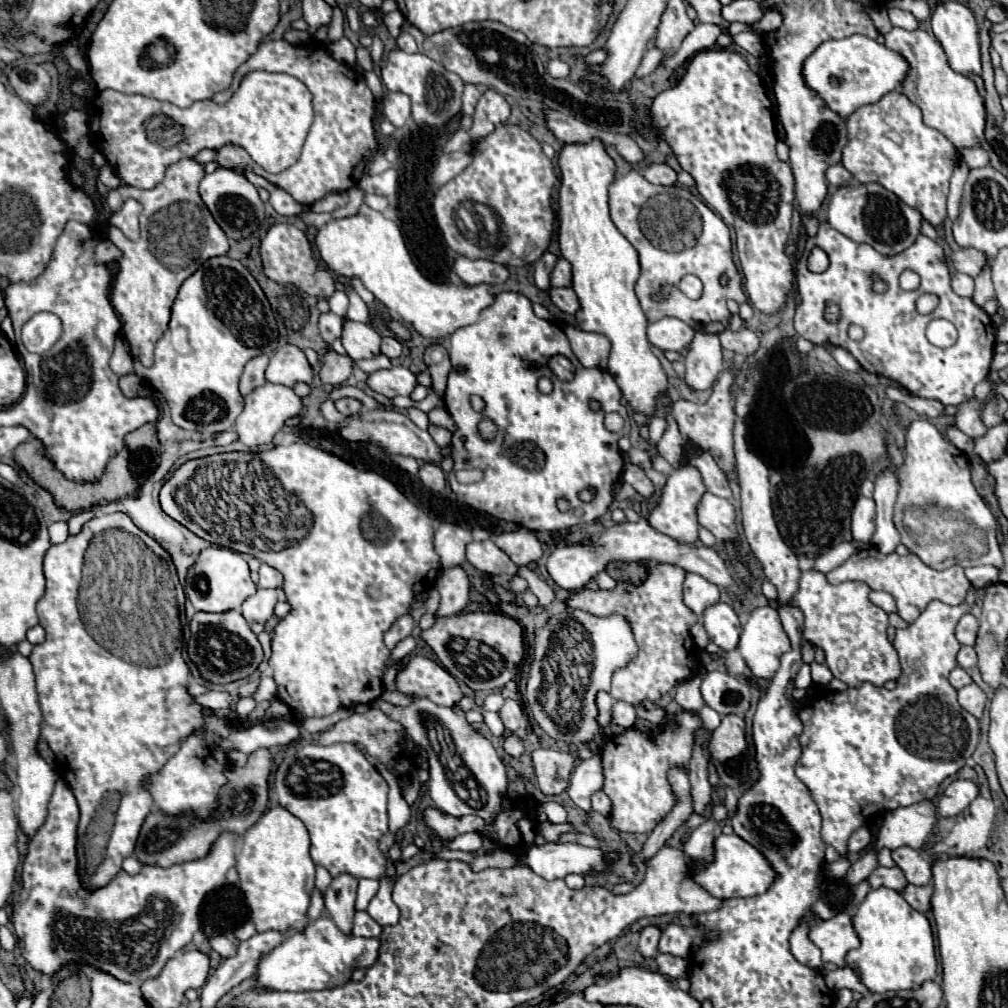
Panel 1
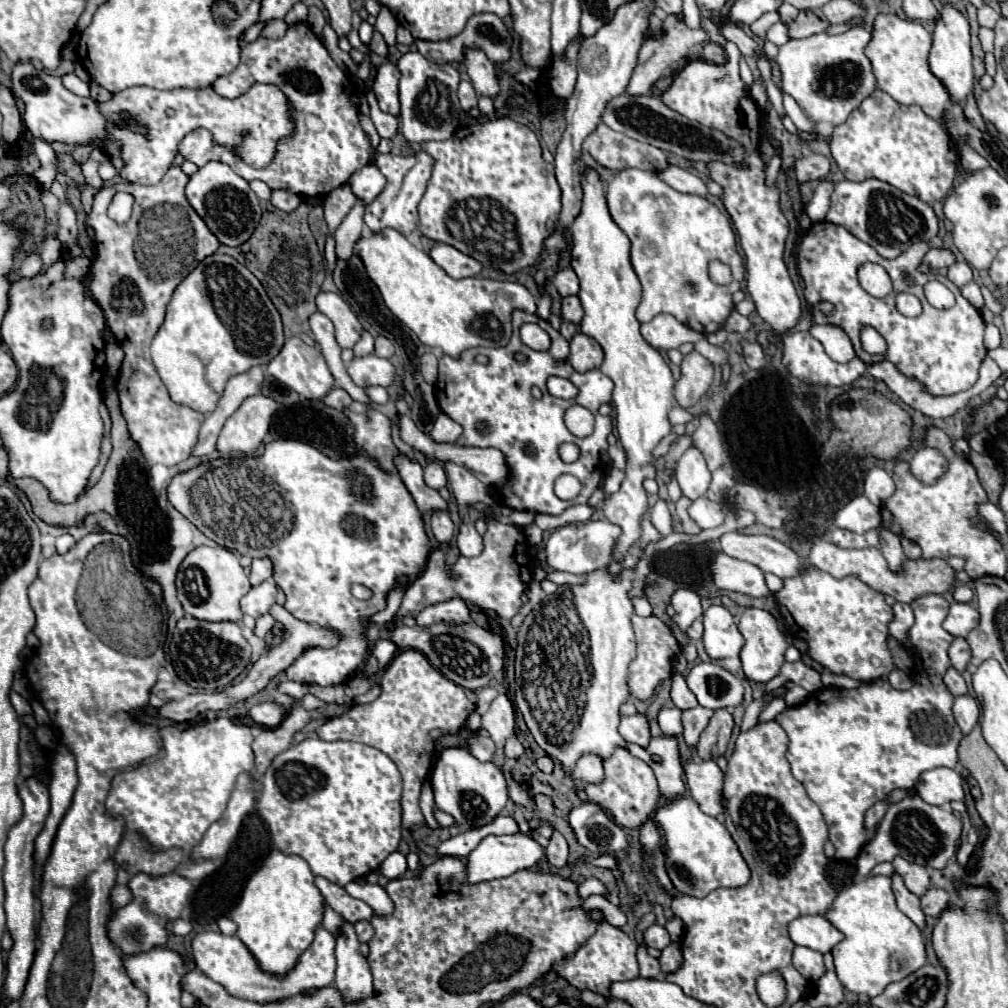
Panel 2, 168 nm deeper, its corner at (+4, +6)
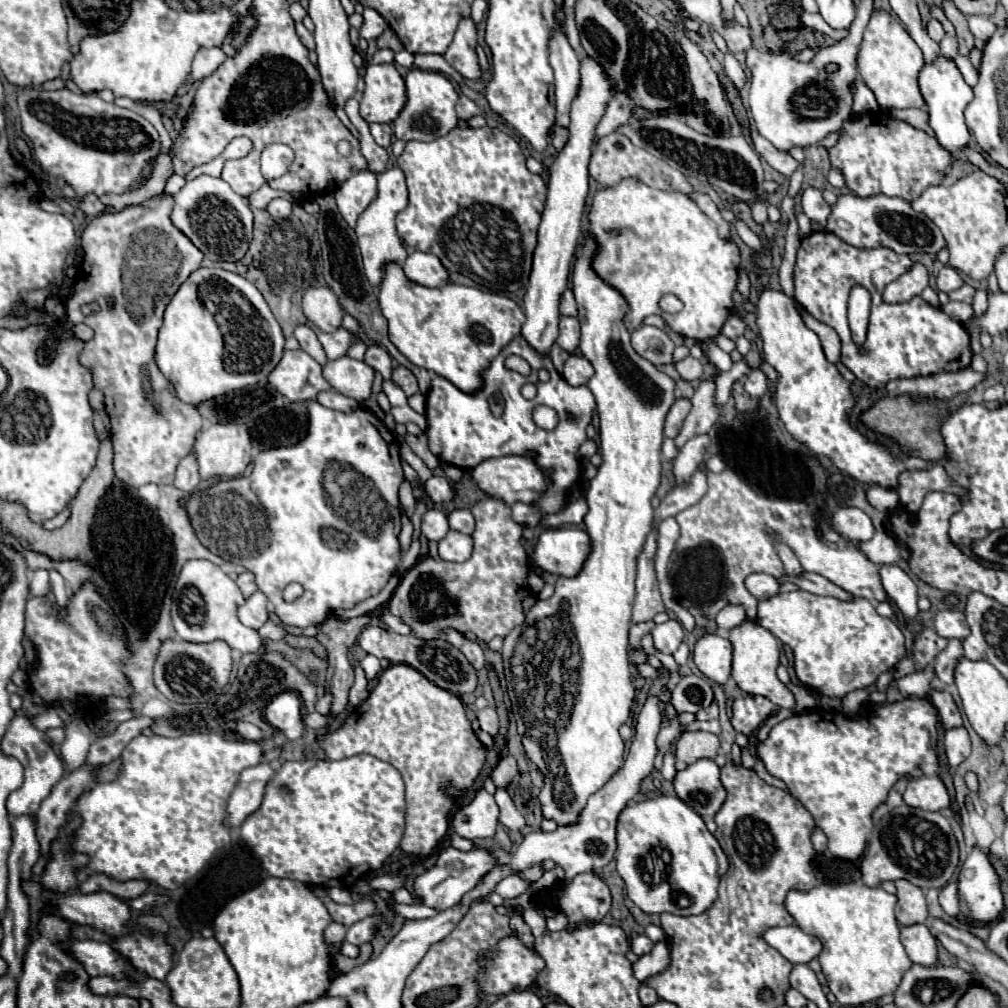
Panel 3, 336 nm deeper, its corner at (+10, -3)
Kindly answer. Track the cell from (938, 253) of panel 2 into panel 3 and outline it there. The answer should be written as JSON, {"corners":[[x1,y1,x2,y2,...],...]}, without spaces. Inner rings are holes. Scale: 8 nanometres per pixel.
{"corners":[[915,264,915,268,911,266,909,272,905,272,903,276,899,276,897,280,893,280,885,292,883,292,883,300,893,304,893,302,907,302,913,296,921,294,923,288,929,284,929,272,923,264]]}

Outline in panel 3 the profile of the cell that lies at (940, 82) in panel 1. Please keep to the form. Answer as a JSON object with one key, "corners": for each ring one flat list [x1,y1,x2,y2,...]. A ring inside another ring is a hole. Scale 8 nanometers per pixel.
{"corners":[[883,10,873,12,865,28,861,48,859,48,857,68,859,68,859,78,865,80,865,84,877,96,877,104,883,110,885,108,911,108,911,106,925,104,919,92,919,82,917,82,917,76,923,64,925,64,923,52,921,48,917,48,909,32,905,32,905,26]]}

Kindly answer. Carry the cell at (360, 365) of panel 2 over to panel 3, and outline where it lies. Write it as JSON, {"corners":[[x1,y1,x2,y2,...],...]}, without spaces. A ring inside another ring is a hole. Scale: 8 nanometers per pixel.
{"corners":[[349,356,329,360,323,366,323,376,343,396,349,396,359,402,371,398,375,370,361,360,353,360]]}

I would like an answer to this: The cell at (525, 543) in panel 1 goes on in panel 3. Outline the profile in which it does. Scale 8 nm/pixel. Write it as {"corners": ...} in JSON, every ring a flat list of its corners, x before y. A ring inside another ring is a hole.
{"corners":[[455,510,449,514,449,526,463,534,473,534,473,514,469,510]]}

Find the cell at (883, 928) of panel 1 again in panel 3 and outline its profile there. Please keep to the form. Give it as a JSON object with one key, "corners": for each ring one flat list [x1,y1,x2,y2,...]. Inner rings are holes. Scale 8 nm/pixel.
{"corners":[[859,882,819,884,809,892,791,890,787,894,785,906,797,926,823,944,817,960,841,1006,861,1006,893,994,901,976,913,966,899,938,895,904,895,894]]}

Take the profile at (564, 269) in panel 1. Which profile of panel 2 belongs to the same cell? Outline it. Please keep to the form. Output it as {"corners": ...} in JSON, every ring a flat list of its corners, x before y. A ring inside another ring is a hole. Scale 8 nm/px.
{"corners":[[559,269,559,275,555,275,553,285,561,297,569,297,569,295,579,293,579,279,573,269]]}

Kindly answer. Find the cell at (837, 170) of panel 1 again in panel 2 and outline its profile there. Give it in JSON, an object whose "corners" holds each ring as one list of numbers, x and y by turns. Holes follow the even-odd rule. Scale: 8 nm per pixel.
{"corners":[[809,153,809,155,795,159,793,167,797,183,801,185,801,183,811,181,811,179,825,179,831,163,827,157,819,155,819,153]]}

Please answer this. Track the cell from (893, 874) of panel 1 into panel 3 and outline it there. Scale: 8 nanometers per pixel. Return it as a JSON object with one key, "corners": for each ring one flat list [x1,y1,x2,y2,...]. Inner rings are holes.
{"corners":[[909,924,901,928,901,942,913,960,913,964,935,966,937,962,937,944,925,924]]}

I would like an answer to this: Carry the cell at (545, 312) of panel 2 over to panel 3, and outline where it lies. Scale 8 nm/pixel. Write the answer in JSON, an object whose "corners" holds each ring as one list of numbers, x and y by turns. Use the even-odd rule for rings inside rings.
{"corners":[[593,56,581,58,581,88,571,106,569,140,563,150,549,164,549,186,543,210,543,220,539,226,537,248,533,252,533,270,529,276,529,286,523,298,527,322,521,328,521,336,539,352,549,352,551,344,559,332,559,298,567,288,567,276,571,260,581,236,581,218,587,198,587,164,593,152,597,120,605,114,609,100,613,98,613,80,605,76,605,68,593,60]]}

